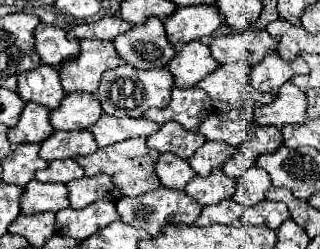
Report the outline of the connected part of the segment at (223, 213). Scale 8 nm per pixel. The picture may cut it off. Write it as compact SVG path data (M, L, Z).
M226 198L214 206L204 206L202 214L196 218L196 226L210 226L210 224L236 224L244 211L242 204L236 204L236 200Z

